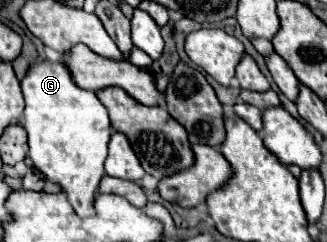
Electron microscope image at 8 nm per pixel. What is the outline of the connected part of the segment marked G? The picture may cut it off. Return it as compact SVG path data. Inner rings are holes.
M62 60L32 62L26 76L20 80L20 86L24 92L24 100L26 100L22 126L28 132L28 146L30 146L28 156L32 158L34 168L40 170L46 180L62 186L62 190L68 194L68 200L72 202L74 210L80 216L94 214L92 200L98 192L98 182L104 176L104 160L108 154L108 140L114 132L114 130L110 130L110 120L108 120L108 112L106 112L104 104L98 100L96 92L82 90L74 84L72 72L68 72L68 66Z

